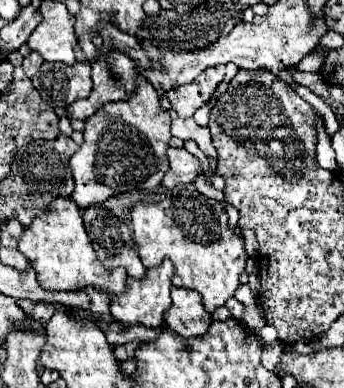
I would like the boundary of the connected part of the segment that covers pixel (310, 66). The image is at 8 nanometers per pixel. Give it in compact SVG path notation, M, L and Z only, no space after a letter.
M317 48L306 57L304 57L300 63L292 68L305 72L316 72L319 73L319 70L324 61L324 54L322 51Z

